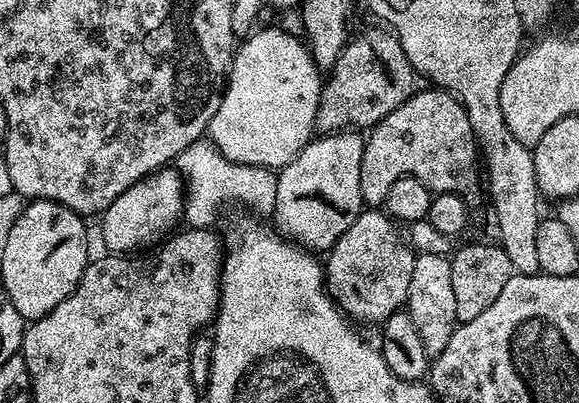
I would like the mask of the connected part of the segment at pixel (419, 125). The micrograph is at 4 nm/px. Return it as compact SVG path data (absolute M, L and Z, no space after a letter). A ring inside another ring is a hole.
M427 88L413 92L367 134L360 168L365 206L383 206L390 187L403 177L426 183L433 194L457 193L472 199L479 189L481 192L482 157L463 104L446 89Z

